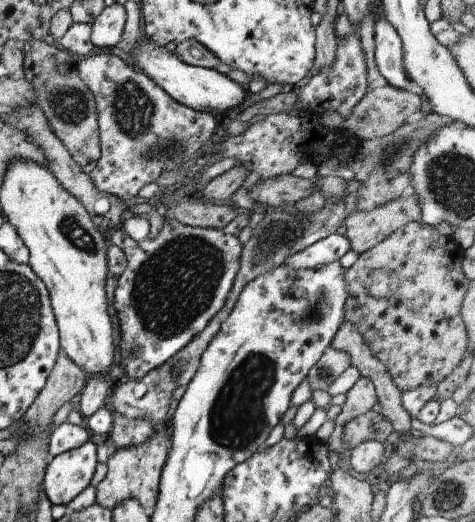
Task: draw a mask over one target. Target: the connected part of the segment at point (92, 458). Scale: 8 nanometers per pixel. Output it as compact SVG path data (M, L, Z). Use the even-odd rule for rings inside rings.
M92 440L58 454L45 470L42 488L53 505L66 505L90 485L98 463Z

